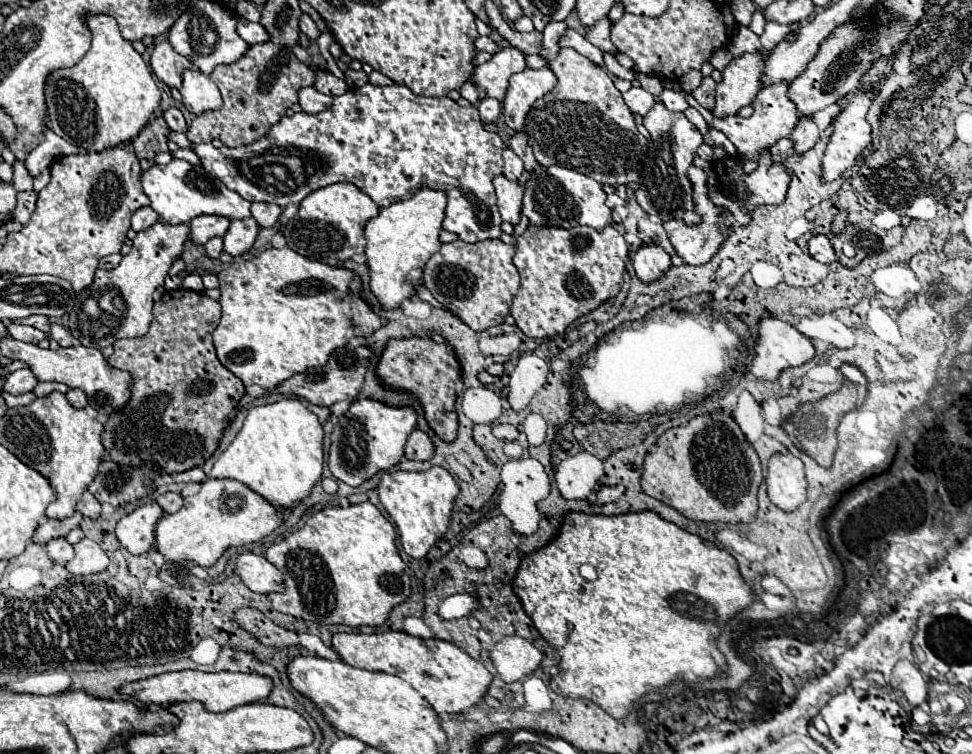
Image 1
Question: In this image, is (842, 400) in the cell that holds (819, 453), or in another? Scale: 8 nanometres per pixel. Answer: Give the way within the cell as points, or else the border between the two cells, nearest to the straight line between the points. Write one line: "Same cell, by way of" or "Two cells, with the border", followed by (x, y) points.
Same cell, by way of (832, 427)

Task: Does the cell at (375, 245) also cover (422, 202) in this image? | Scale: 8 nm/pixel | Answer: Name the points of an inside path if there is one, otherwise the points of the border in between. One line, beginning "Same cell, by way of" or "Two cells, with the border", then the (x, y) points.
Same cell, by way of (387, 246)

